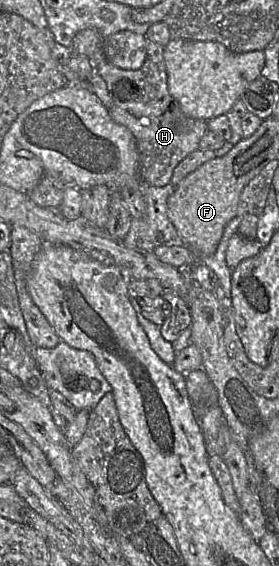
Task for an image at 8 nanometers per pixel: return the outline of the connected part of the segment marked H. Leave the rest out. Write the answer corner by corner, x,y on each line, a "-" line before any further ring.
147,39
146,59
137,70
119,68
106,59
98,67
111,95
110,115
115,122
126,127
133,135
141,161
141,175
146,184
162,187
170,183
176,166
191,152
199,149
200,140
208,131
207,121
186,116
168,90
167,72
164,61
164,46

